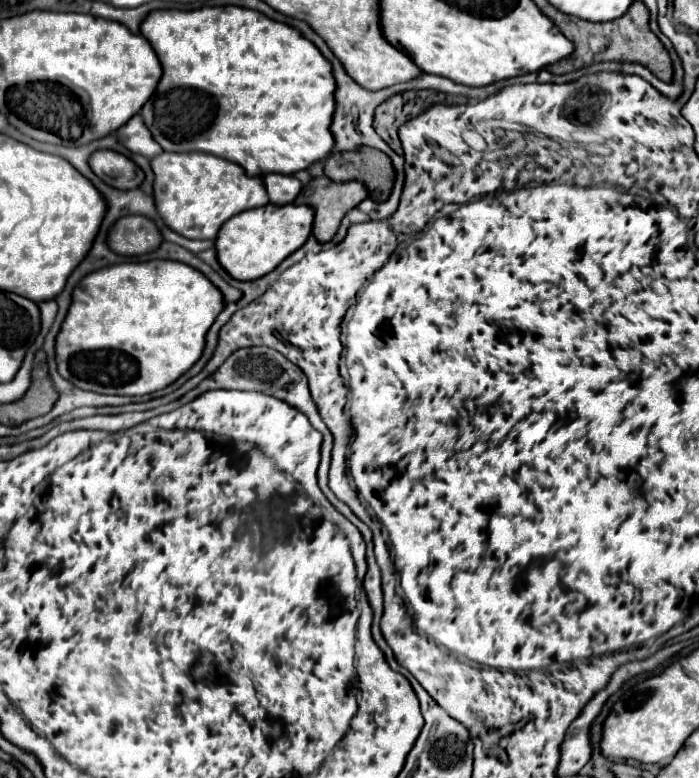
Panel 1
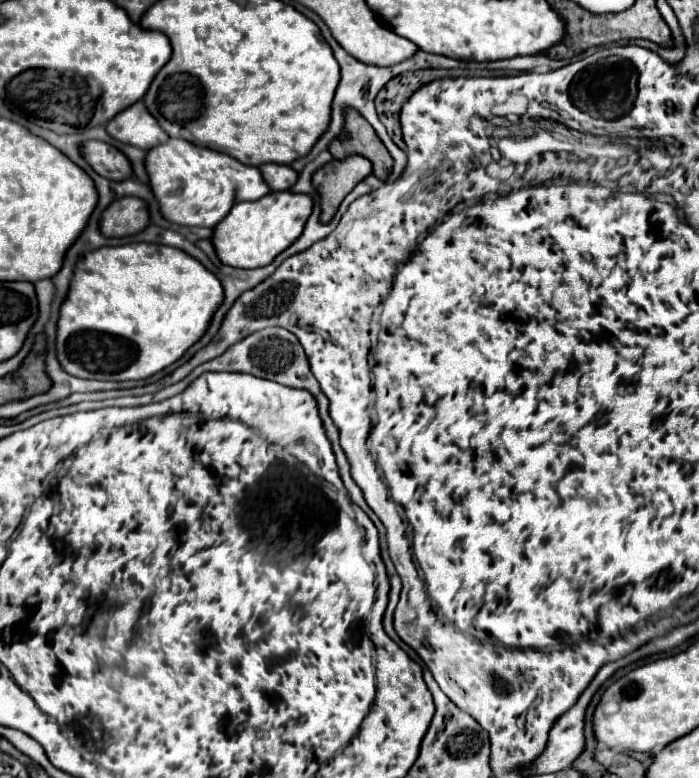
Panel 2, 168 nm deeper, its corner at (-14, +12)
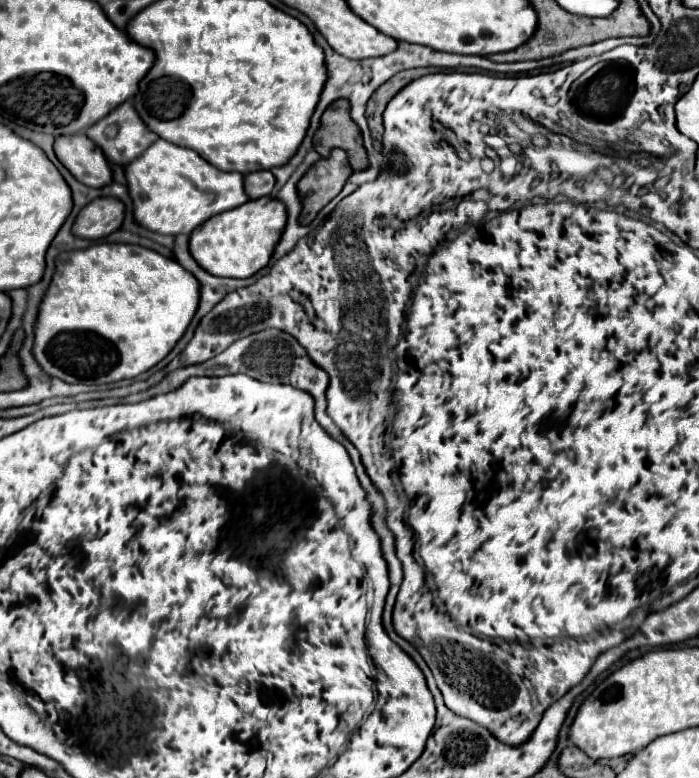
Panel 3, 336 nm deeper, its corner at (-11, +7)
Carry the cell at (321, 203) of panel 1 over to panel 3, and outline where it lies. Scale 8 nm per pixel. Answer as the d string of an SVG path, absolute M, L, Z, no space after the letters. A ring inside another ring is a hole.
M339 148L333 150L327 160L321 158L315 166L325 166L327 174L325 176L305 176L303 190L299 182L299 192L303 196L303 216L301 216L303 226L309 226L315 220L319 210L341 192L347 178L353 174L347 154Z

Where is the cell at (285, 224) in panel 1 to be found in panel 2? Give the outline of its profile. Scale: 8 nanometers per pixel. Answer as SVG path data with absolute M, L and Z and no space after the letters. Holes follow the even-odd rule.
M290 191L268 193L258 201L238 203L230 209L230 215L212 229L212 245L222 263L240 269L258 269L270 265L278 253L294 243L304 229L306 219L312 213L312 199L308 195L296 195Z

